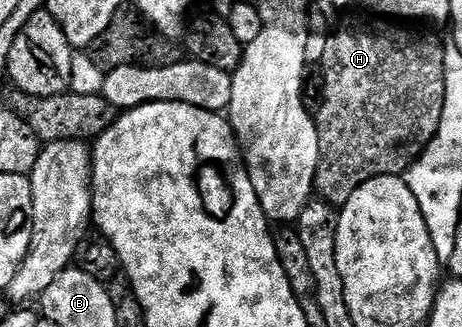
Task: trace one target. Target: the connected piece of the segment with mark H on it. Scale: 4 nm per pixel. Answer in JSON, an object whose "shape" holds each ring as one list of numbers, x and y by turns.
{"shape":[[390,21,374,22,378,23,358,23,331,34,320,64,322,102,316,111,320,161,314,185,321,201,335,209,348,203,352,193,365,187,368,181,409,171,436,137,444,113,446,66,443,44,413,35,405,31,410,29]]}

